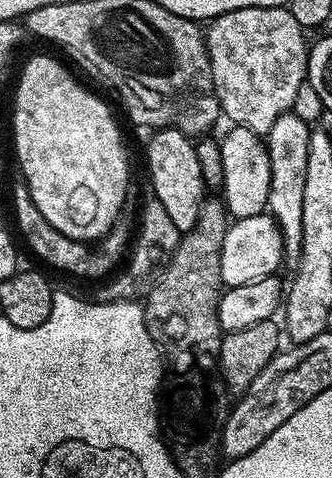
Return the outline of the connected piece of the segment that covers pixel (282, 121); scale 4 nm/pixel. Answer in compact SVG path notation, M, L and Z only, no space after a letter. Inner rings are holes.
M291 111L280 115L272 125L272 131L265 134L266 150L270 160L270 190L268 191L268 212L274 218L282 232L282 247L285 256L296 259L302 251L302 236L304 235L304 178L308 171L308 139L311 126L306 125L302 117L297 117L297 112Z

